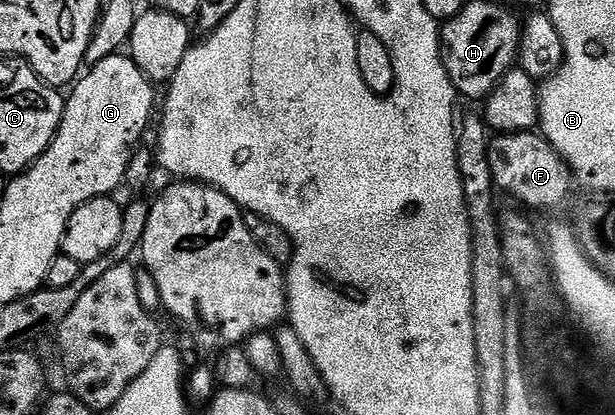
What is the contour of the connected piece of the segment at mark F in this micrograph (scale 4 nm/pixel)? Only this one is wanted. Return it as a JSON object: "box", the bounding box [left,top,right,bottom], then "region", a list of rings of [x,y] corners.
{"box":[489,131,575,211],"region":[[[520,131],[514,135],[498,134],[489,145],[489,160],[491,161],[491,173],[493,182],[498,192],[506,191],[514,195],[521,203],[534,207],[537,211],[549,211],[557,207],[569,195],[569,190],[575,187],[572,171],[565,165],[565,160],[552,145],[547,142],[544,135],[533,131]]]}

